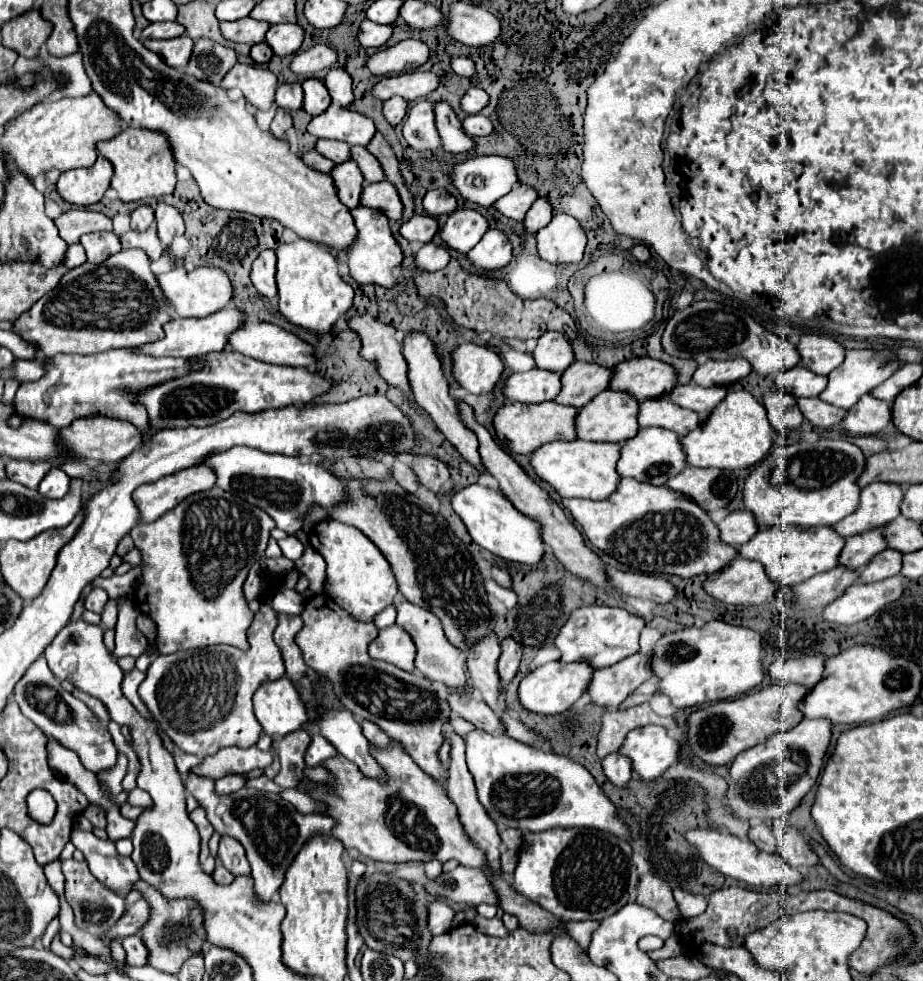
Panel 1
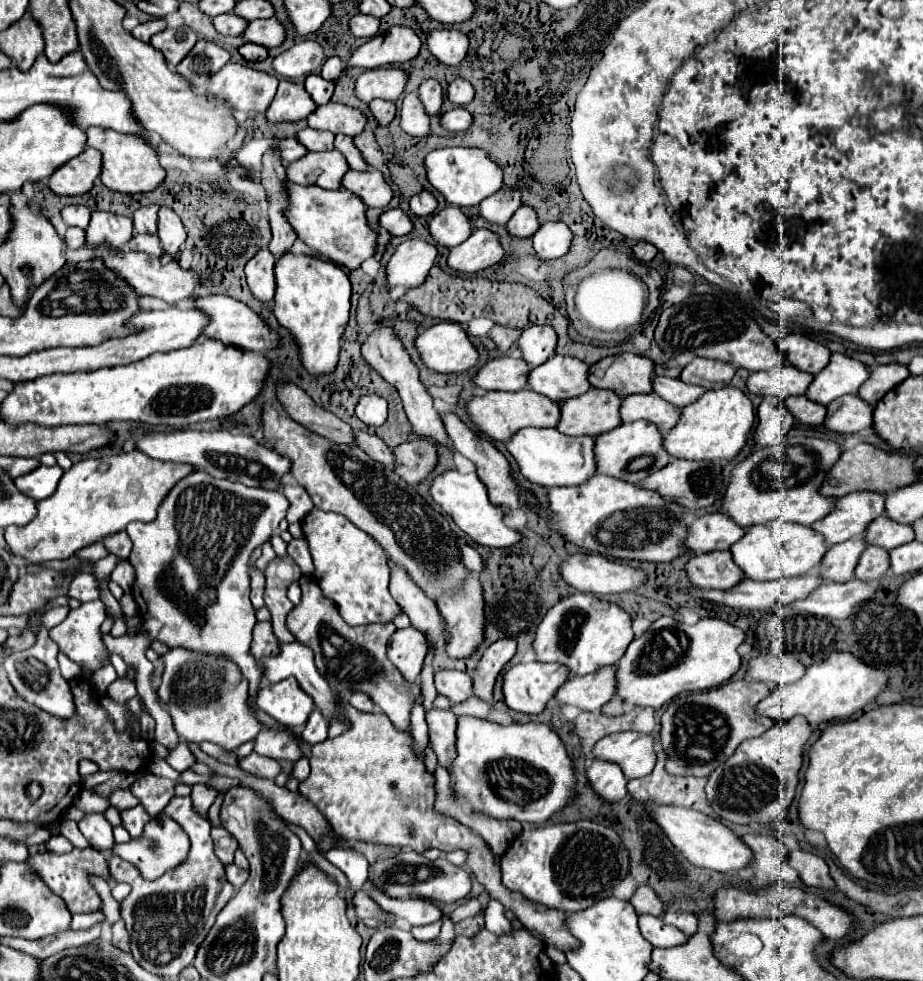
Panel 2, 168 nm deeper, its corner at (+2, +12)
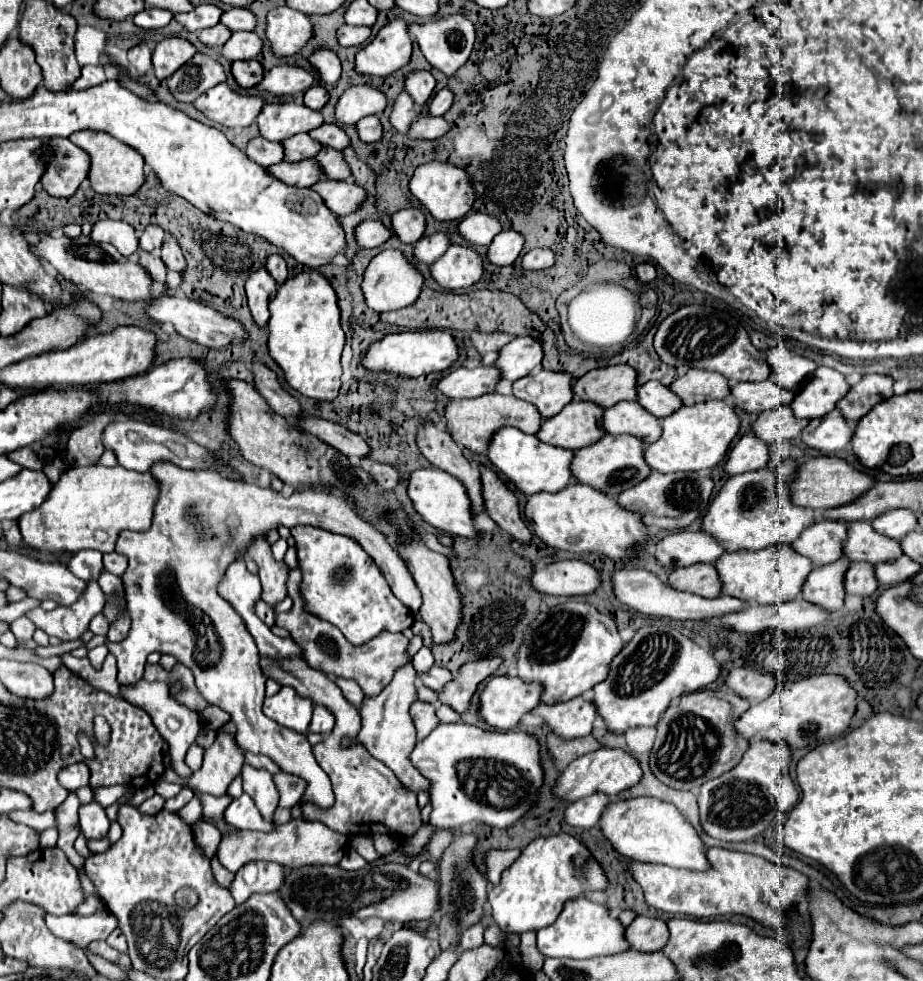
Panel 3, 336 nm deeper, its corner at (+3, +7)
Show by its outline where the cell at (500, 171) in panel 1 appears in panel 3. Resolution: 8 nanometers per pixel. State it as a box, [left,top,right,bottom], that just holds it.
[410,161,476,221]

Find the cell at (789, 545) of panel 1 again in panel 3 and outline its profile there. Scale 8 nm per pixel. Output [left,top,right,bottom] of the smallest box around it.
[714,545,814,605]

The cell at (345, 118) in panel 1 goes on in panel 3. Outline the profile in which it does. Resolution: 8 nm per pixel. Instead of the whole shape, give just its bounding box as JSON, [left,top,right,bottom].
[308,123,350,149]

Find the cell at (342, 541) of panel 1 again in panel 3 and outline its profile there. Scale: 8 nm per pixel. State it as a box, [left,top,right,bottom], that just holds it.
[292,525,414,645]

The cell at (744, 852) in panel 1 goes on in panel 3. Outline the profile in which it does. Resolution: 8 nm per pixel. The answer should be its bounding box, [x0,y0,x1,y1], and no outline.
[598,797,710,871]

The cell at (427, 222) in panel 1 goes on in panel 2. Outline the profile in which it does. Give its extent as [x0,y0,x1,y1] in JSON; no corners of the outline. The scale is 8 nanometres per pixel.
[379,208,413,236]

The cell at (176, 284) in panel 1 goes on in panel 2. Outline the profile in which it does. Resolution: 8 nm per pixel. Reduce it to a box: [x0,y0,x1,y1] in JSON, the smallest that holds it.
[93,244,199,304]

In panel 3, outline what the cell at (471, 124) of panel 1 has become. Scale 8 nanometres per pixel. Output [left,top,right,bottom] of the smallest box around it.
[408,115,450,139]

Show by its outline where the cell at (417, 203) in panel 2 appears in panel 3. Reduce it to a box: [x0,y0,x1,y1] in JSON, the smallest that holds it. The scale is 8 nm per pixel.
[392,209,426,243]

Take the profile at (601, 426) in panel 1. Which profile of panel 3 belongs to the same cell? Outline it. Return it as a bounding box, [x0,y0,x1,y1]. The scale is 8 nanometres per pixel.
[538,399,606,449]

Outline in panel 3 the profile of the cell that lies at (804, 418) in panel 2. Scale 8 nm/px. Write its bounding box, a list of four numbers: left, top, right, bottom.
[752,405,808,443]

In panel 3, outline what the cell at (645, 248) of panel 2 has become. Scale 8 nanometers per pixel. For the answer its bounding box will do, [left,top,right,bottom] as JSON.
[636,263,656,283]

